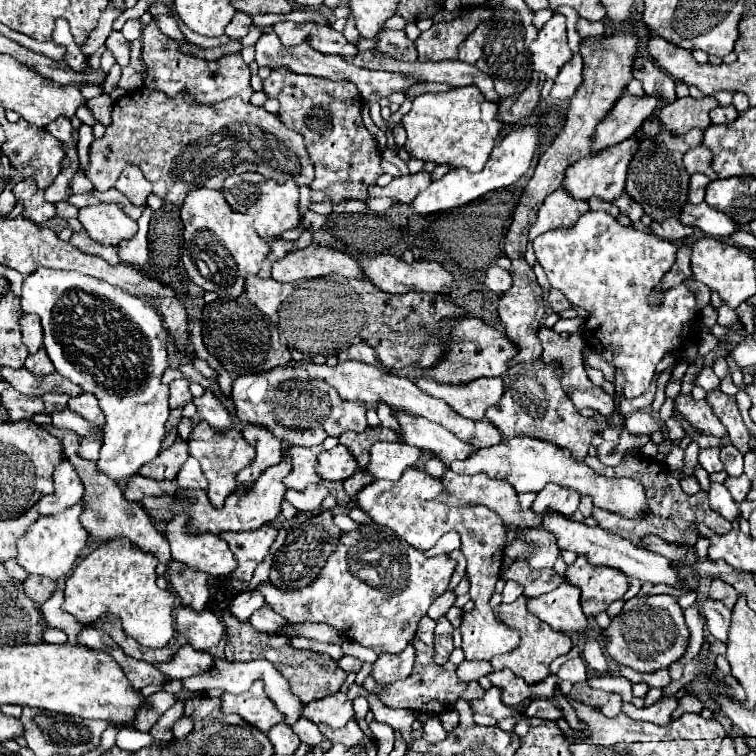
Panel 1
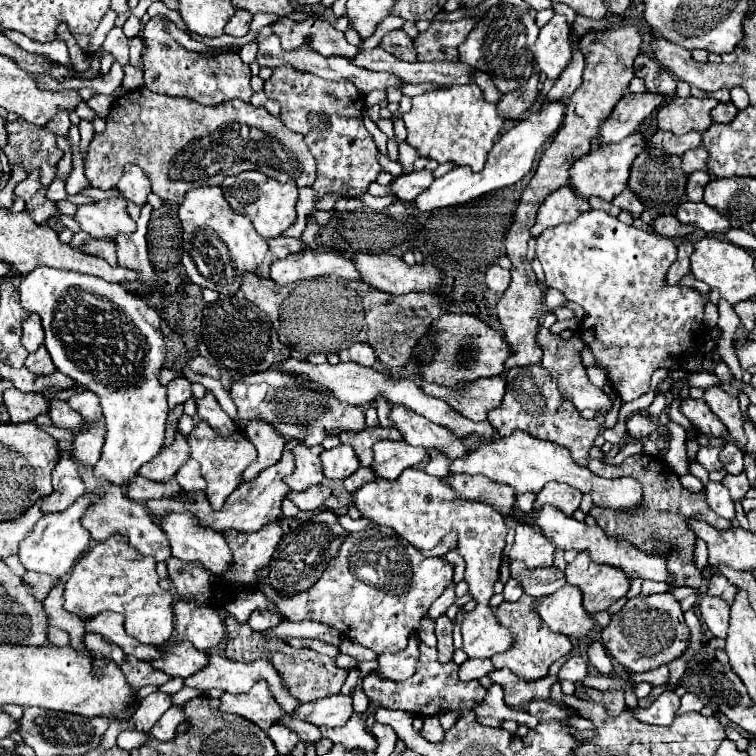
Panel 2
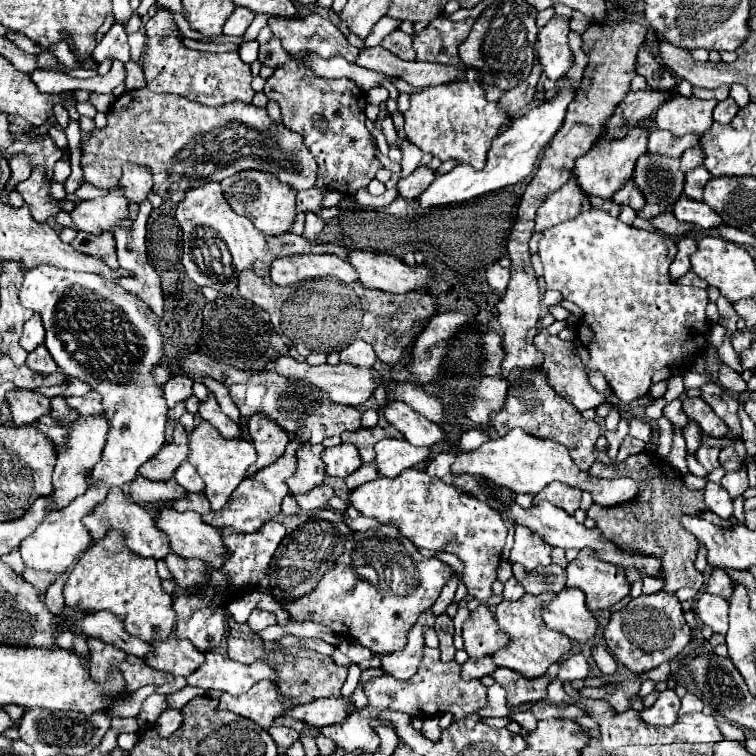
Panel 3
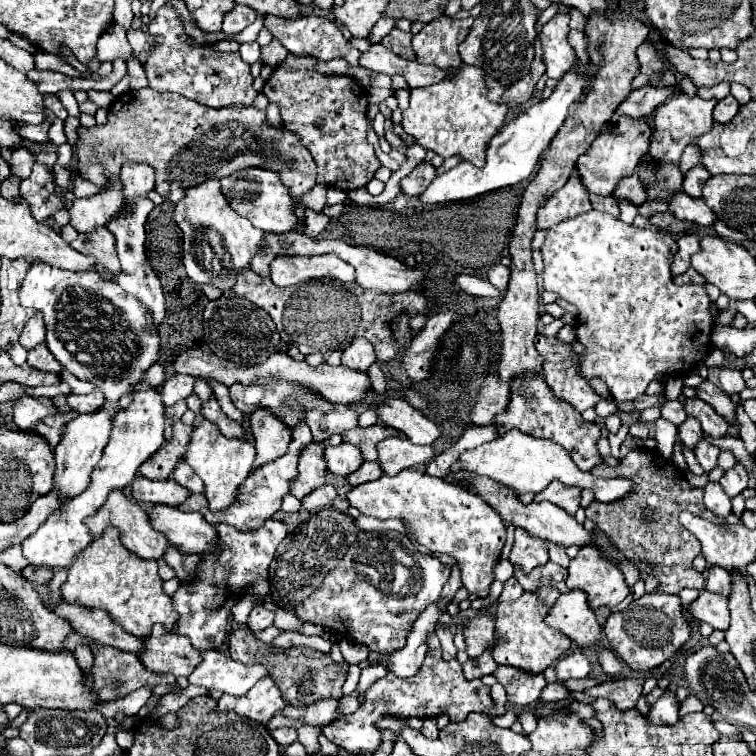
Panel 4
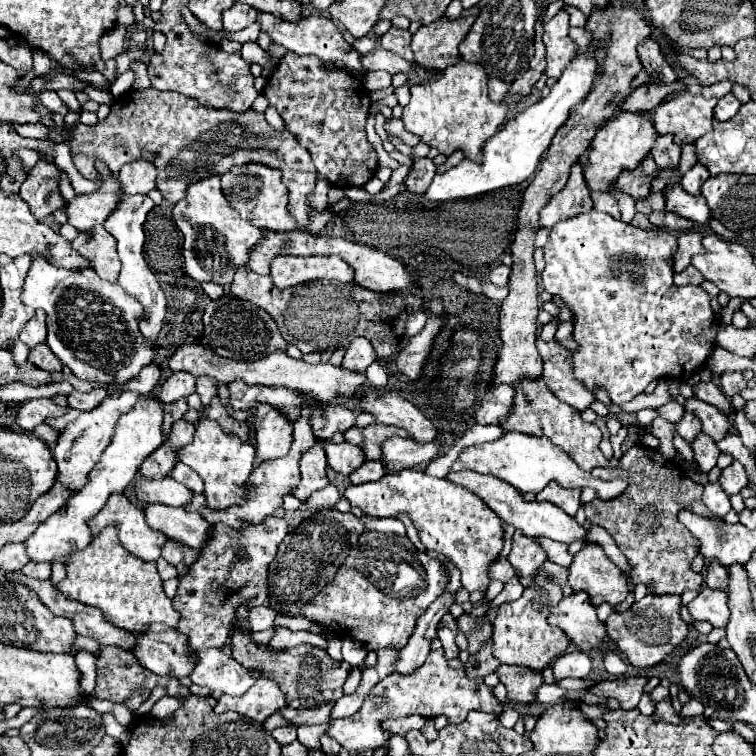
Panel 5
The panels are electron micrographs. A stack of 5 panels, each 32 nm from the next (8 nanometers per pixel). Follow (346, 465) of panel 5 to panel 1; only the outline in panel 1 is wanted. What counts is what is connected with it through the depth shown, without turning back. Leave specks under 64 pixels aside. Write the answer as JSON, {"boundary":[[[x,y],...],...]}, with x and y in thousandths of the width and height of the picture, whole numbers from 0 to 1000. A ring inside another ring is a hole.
{"boundary":[[[447,587],[421,603],[421,627],[429,635],[458,635],[474,622],[474,611],[463,603],[463,593]]]}

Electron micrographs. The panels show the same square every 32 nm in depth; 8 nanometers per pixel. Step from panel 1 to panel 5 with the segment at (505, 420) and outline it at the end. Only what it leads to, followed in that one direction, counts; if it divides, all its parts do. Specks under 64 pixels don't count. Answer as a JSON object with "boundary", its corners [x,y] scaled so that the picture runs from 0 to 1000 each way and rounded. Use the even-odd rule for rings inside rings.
{"boundary":[[[698,503],[683,505],[680,513],[683,513],[680,545],[669,556],[661,558],[664,566],[704,574],[704,577],[722,577],[728,585],[746,593],[749,601],[754,601],[754,606],[770,622],[783,622],[791,616],[807,616],[807,611],[794,598],[794,582],[796,582],[794,566],[788,561],[772,558],[762,540],[757,540],[754,534],[741,532],[735,524],[730,524],[730,519],[722,513],[722,508],[717,503],[712,503],[712,505],[698,505]],[[696,526],[701,526],[701,532],[696,532]]]}

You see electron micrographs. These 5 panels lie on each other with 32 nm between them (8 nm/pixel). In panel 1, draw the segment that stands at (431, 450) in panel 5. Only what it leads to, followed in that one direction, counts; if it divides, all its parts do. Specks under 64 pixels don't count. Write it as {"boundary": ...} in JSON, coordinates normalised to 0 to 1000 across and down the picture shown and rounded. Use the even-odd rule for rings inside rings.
{"boundary":[[[500,585],[489,593],[489,614],[484,624],[495,632],[526,635],[532,624],[558,606],[558,595],[537,585]]]}

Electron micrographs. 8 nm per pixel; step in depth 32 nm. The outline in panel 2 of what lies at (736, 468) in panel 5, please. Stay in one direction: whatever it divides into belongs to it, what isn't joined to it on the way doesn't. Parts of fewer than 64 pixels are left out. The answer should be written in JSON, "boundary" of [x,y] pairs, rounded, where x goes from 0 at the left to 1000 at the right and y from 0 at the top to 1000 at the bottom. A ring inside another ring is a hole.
{"boundary":[[[979,624],[979,627],[960,627],[960,632],[955,635],[955,640],[963,646],[968,661],[981,661],[984,653],[989,651],[989,646],[992,646],[989,632],[987,632],[987,624]]]}

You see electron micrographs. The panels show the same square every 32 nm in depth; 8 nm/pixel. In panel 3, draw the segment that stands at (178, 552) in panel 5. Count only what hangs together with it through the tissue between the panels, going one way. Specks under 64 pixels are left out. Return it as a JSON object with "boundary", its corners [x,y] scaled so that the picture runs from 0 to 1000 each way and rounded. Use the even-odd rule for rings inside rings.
{"boundary":[[[225,730],[217,738],[217,743],[225,751],[225,757],[230,759],[235,778],[257,778],[257,775],[267,775],[272,770],[272,749],[262,738],[241,741],[241,735],[233,735],[233,730]]]}

